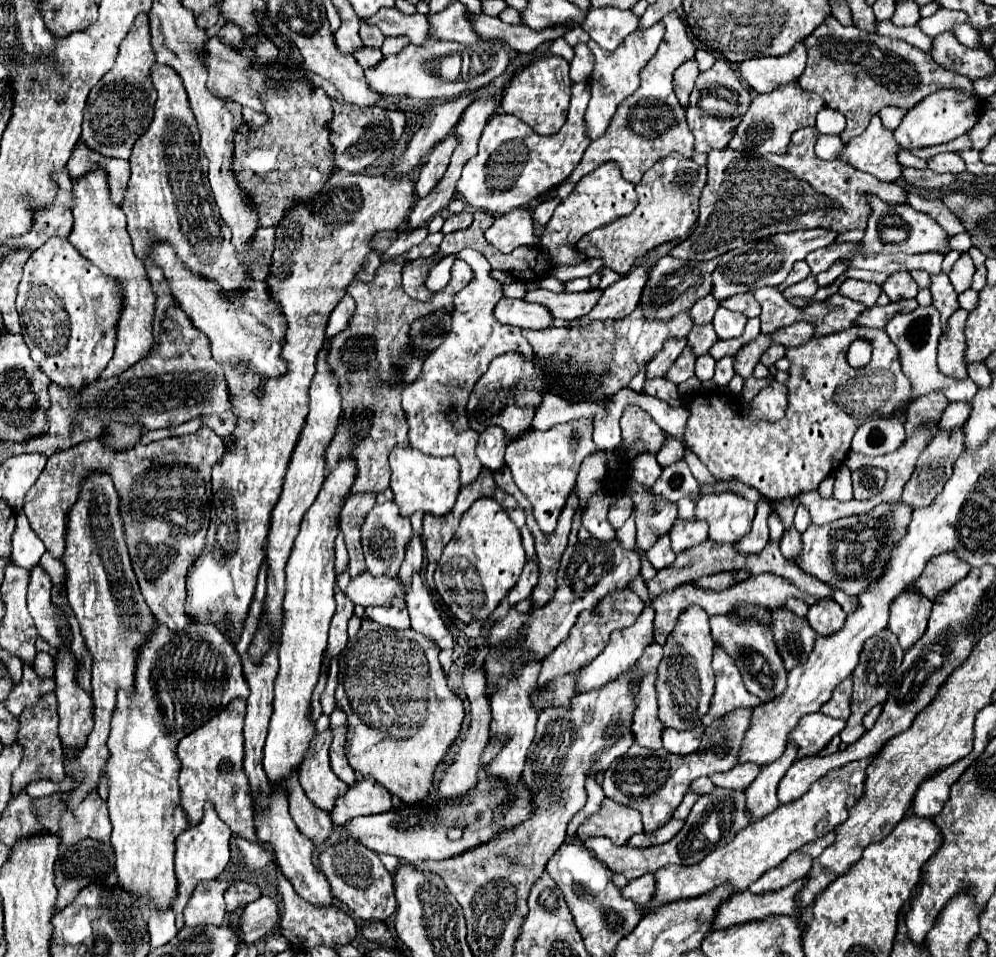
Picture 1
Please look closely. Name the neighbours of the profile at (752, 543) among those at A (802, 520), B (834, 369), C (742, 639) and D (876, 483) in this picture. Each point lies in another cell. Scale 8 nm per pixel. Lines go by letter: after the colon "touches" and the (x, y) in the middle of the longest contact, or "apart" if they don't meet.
A: apart
B: touches (768, 500)
C: apart
D: apart

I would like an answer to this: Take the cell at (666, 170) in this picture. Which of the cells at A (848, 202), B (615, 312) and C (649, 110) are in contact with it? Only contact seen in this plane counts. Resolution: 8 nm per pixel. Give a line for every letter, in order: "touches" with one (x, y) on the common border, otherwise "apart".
A: touches (698, 205)
B: touches (629, 271)
C: touches (660, 160)

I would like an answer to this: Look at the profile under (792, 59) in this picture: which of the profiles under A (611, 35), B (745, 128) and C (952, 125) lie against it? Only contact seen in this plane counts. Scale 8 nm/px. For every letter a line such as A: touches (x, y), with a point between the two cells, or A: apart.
A: apart
B: touches (776, 88)
C: apart

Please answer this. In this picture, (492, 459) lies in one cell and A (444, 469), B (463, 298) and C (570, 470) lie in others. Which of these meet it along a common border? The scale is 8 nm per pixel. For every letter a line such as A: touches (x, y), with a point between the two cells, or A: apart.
A: apart
B: touches (476, 452)
C: touches (504, 454)

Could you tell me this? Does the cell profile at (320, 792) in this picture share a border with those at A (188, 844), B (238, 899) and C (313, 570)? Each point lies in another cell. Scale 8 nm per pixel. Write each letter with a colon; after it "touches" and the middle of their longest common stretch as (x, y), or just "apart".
A: apart
B: apart
C: touches (305, 753)

